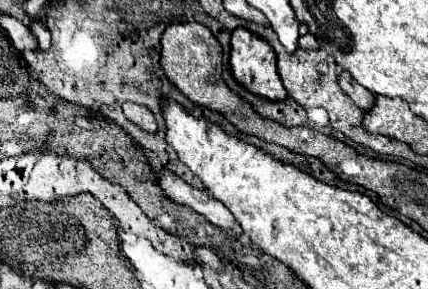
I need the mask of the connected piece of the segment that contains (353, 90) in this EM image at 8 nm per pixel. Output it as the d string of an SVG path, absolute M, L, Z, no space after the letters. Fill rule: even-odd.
M346 71L346 73L342 73L342 81L340 81L340 87L346 91L346 95L360 107L360 109L372 109L372 105L374 105L374 95L370 93L370 91L366 91L362 85L358 85L356 81L354 81L354 77Z

